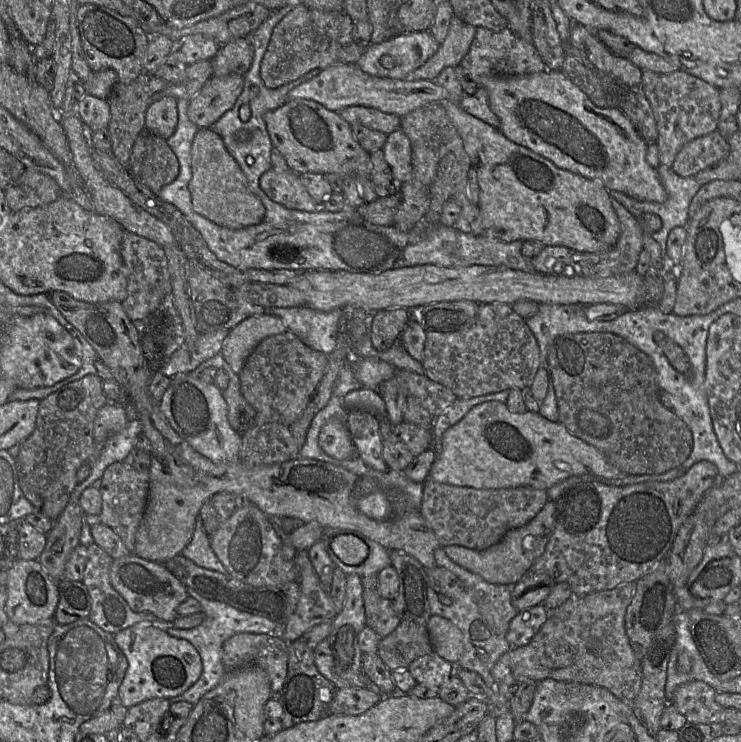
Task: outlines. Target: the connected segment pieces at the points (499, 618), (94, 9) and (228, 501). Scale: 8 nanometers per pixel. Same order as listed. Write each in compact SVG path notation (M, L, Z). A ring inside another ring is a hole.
M443 546L434 551L434 560L436 566L451 571L464 585L463 594L457 599L452 599L451 605L442 604L438 593L432 587L428 586L426 590L431 613L449 619L463 634L463 654L457 663L452 664L478 673L488 686L493 686L497 682L495 682L491 670L498 659L511 649L506 639L506 633L510 621L519 612L512 604L512 586L485 581L478 574L456 564L446 554ZM477 648L483 648L486 651L484 658L480 659L477 656Z
M82 3L75 8L75 24L85 60L92 72L112 69L118 75L118 83L129 83L142 73L150 35L135 18L106 6Z
M218 493L210 497L199 511L198 521L208 535L212 535L236 511L236 496Z

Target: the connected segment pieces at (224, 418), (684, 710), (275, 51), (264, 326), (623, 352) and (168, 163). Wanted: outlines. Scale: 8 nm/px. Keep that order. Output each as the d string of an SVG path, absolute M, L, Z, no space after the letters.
M182 373L172 378L158 401L160 411L171 427L197 452L214 463L239 459L241 434L228 420L228 405L216 384L205 383L199 376Z
M699 680L679 685L669 703L691 723L722 723L724 708L715 701L716 691Z
M299 4L285 15L272 31L260 66L263 83L267 87L275 88L296 80L316 68L325 69L336 64L356 64L366 49L357 45L353 39L354 23L347 13L320 11Z
M269 313L252 315L230 330L220 353L232 370L239 374L249 355L263 339L287 330L278 316Z
M608 332L557 337L548 350L548 364L559 422L575 437L601 451L624 475L662 474L680 466L691 454L691 430L660 401L657 372L651 358L624 338Z
M146 128L137 136L126 167L154 194L174 181L180 171L178 159L166 139Z

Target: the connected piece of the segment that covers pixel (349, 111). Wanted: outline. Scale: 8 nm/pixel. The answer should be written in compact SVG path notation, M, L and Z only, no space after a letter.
M349 106L339 111L349 124L358 123L386 135L401 128L401 117L366 106Z

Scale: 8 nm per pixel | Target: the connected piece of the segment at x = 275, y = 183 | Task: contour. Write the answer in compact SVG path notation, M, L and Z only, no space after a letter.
M270 169L261 175L259 184L271 200L286 208L307 212L321 208L308 193L300 174L293 170L278 172Z

